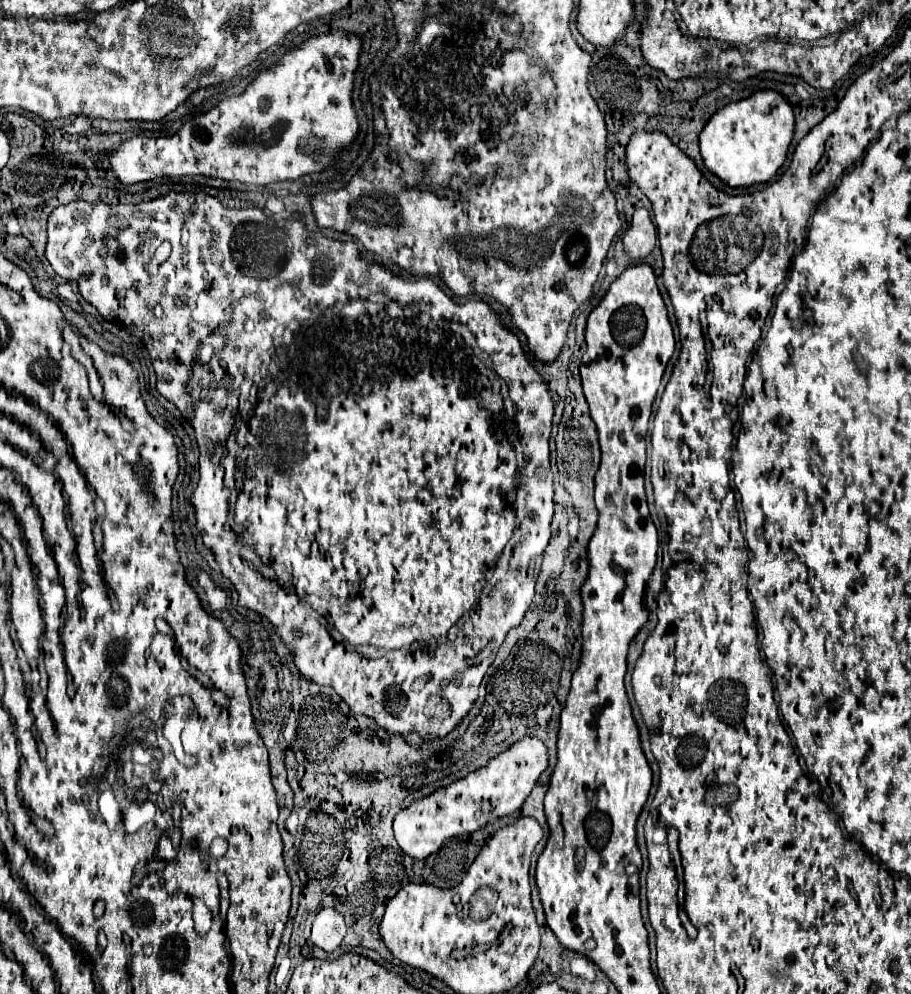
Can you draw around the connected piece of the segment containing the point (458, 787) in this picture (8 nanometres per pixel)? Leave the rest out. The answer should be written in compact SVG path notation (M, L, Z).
M524 737L516 741L508 751L490 759L488 765L480 767L478 771L472 771L464 779L454 781L448 787L442 787L402 809L394 817L394 837L400 849L414 859L426 859L428 855L436 853L446 839L482 829L490 821L490 813L482 811L484 797L492 797L492 819L516 813L530 795L536 779L546 769L546 765L548 753L546 745L540 739Z

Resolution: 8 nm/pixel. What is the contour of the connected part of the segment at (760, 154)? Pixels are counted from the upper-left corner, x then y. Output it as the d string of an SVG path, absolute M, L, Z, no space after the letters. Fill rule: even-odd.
M758 91L748 99L730 103L710 117L700 133L704 165L730 187L748 187L770 181L784 165L792 135L794 111L790 101L778 91Z

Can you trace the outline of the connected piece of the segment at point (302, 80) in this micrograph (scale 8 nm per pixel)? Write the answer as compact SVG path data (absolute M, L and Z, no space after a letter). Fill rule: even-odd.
M340 31L310 39L290 53L286 53L272 69L260 73L250 87L238 95L222 101L208 113L190 119L172 137L132 137L118 145L110 155L110 165L122 183L140 183L156 177L184 177L184 175L206 175L224 181L240 181L252 185L266 185L274 181L298 179L322 171L330 165L334 153L342 151L352 143L358 133L358 119L352 109L350 91L352 77L358 67L358 55L362 41L354 35ZM278 129L278 141L270 145L268 133Z

